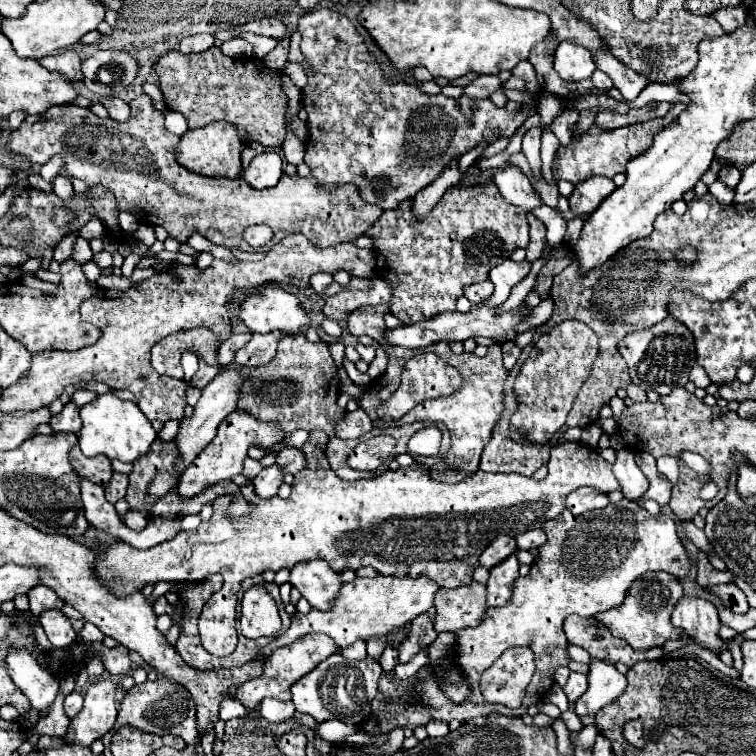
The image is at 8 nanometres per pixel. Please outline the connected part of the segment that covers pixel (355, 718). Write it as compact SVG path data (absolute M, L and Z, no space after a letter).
M335 653L321 661L311 673L299 679L293 687L293 703L299 713L311 715L317 723L339 719L347 725L361 725L371 713L371 701L377 693L377 681L383 669L377 659L365 657L361 661L349 661L341 653Z

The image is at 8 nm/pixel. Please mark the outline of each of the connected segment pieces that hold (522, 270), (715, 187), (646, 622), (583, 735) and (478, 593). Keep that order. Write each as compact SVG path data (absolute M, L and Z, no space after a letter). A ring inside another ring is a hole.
M507 259L505 263L501 263L499 267L495 267L489 275L489 279L493 281L495 285L495 291L493 295L485 301L485 303L479 303L479 305L473 305L471 309L479 309L479 307L499 307L511 293L511 289L527 277L529 273L529 267L531 263L529 261L521 261L521 263L515 263L511 259Z
M719 179L709 187L709 193L715 195L715 199L717 199L719 203L725 203L725 205L733 203L733 195L735 195L735 191L733 191L731 187L727 187L725 183L721 183Z
M657 571L657 573L645 573L641 579L635 579L625 595L625 601L609 609L605 613L597 613L595 619L603 623L615 637L625 639L635 651L645 651L651 647L661 647L669 639L679 639L681 629L675 629L669 623L669 599L673 595L669 593L683 593L681 583L677 577Z
M595 725L583 727L579 733L571 733L571 743L573 743L573 747L587 747L587 749L593 749L593 743L595 743L597 733L599 733L599 731L597 731Z
M471 583L459 589L439 589L435 595L435 631L459 631L465 627L477 627L481 623L485 605L485 585Z

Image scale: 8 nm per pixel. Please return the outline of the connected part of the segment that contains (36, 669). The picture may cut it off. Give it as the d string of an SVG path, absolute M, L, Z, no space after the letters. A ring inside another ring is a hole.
M25 647L11 649L5 663L9 677L23 691L33 709L43 711L53 703L55 695L59 693L59 679L43 669Z

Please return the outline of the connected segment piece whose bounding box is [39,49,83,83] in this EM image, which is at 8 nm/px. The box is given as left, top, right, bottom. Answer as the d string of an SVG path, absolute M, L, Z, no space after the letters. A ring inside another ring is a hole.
M67 49L59 55L49 55L45 59L39 59L39 63L49 69L49 71L57 71L59 75L65 75L71 83L75 81L83 81L83 75L81 75L81 59L75 51Z

